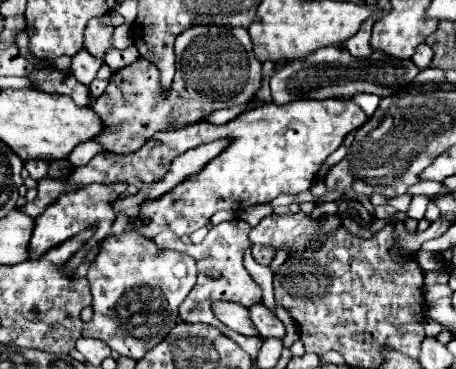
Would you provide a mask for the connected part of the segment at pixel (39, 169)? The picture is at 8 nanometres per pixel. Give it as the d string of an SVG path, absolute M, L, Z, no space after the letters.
M26 162L26 170L28 170L28 174L30 174L30 178L34 178L34 180L40 180L40 178L44 178L44 174L48 174L48 162Z

